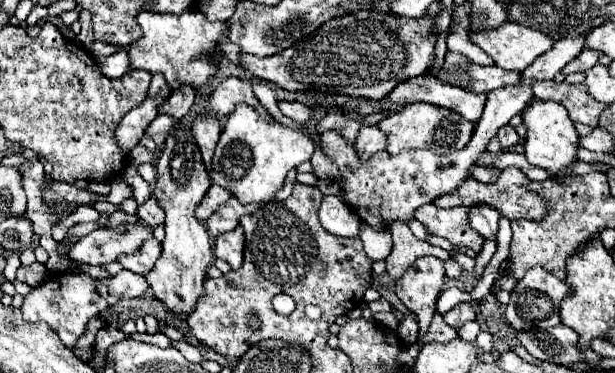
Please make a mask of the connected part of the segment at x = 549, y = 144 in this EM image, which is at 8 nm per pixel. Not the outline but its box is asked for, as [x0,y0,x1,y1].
[522,101,580,183]

